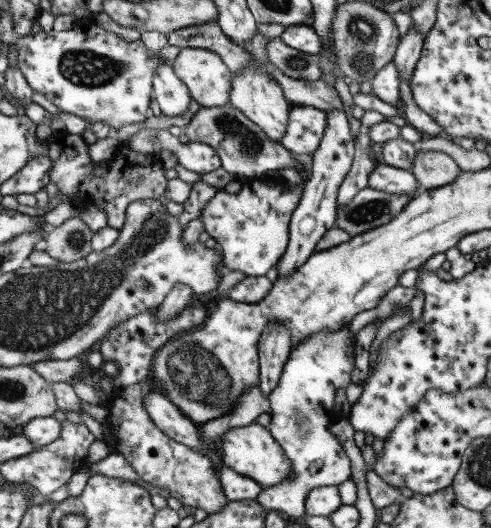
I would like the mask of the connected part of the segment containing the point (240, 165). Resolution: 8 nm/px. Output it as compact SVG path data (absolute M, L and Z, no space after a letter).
M230 105L200 107L184 125L184 129L180 130L181 140L205 143L215 149L220 167L240 181L249 179L262 181L265 172L282 167L290 167L296 171L305 170L293 153L290 153L279 141L273 142L255 123Z

